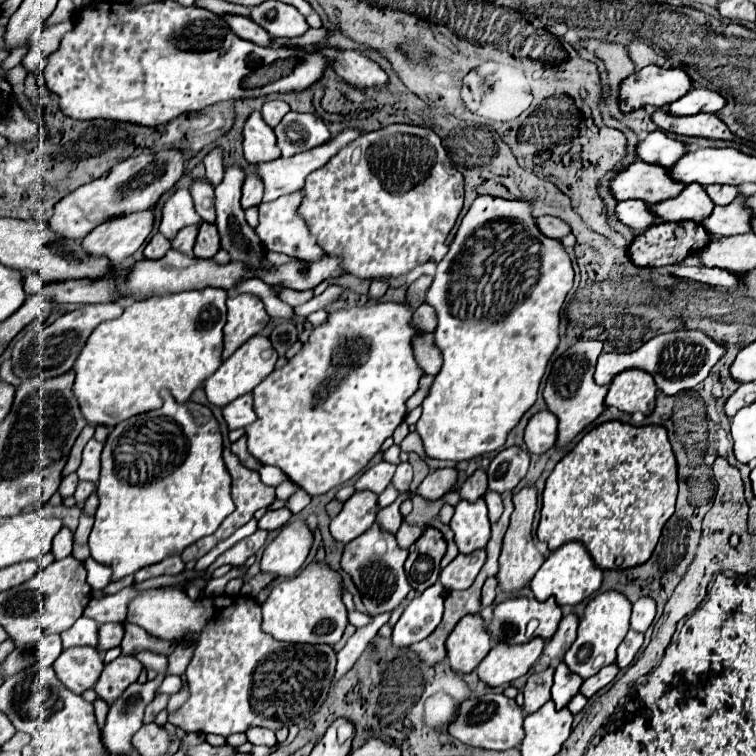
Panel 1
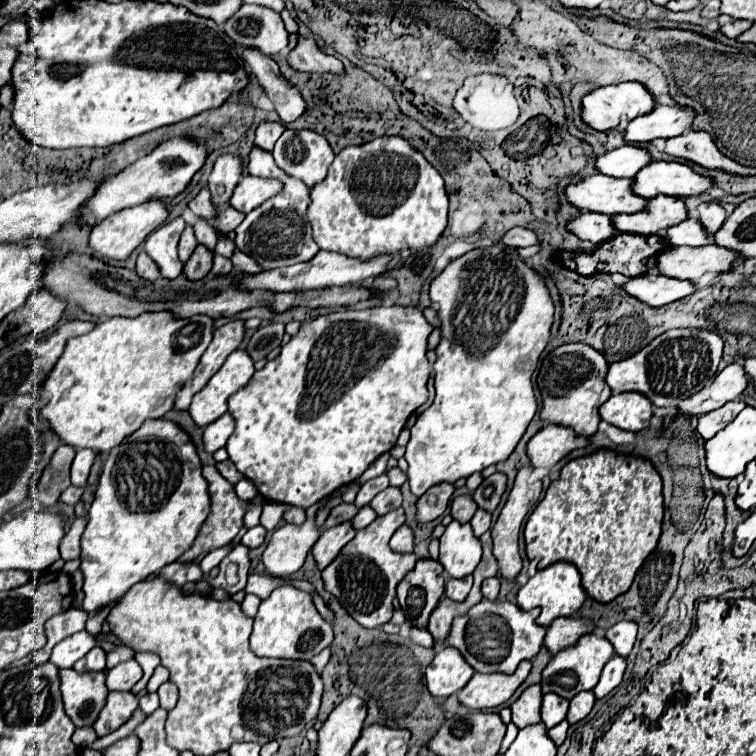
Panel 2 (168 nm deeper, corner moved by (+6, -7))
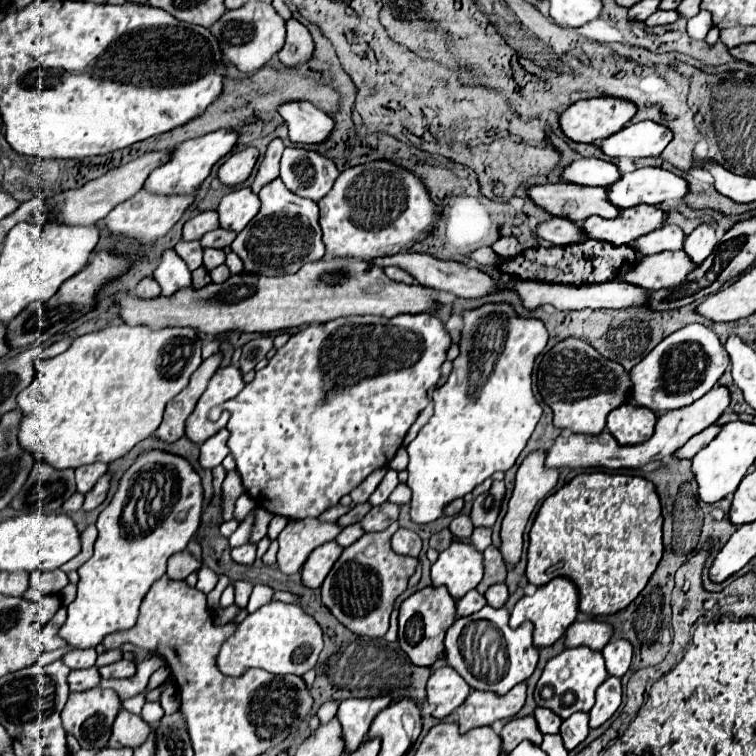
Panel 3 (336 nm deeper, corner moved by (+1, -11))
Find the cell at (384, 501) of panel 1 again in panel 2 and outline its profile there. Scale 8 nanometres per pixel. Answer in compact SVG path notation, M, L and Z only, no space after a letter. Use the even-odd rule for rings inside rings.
M362 507L358 513L356 513L356 517L352 517L352 527L358 531L358 529L364 529L364 527L368 527L372 521L376 519L376 513L374 513L374 509L372 507Z

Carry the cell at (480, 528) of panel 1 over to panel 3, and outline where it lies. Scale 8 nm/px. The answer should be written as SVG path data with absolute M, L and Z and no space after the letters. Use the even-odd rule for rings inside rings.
M455 539L431 567L433 585L445 585L451 597L459 599L475 589L483 577L483 553L471 543Z

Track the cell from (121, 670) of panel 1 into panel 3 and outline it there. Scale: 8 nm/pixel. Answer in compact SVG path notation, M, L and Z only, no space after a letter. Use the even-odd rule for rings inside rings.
M121 707L115 717L109 747L139 747L149 735L149 725L143 721L141 715L135 715Z

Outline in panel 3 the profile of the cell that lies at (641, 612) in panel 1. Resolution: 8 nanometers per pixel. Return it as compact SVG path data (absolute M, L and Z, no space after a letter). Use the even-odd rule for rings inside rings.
M617 639L617 641L609 641L603 647L603 657L607 663L607 671L609 675L615 677L623 677L631 665L631 657L633 657L633 647L627 639Z

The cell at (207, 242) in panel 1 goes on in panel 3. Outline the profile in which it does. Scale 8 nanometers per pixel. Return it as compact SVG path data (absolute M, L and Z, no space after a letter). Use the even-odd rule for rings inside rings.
M201 265L199 269L195 269L195 271L193 271L193 287L195 287L195 289L201 289L201 287L205 287L207 283L211 283L209 271Z

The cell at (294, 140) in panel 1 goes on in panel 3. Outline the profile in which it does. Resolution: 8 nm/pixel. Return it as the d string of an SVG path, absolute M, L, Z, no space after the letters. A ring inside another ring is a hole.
M305 145L285 147L281 157L281 179L301 197L319 201L335 183L339 171L331 159Z

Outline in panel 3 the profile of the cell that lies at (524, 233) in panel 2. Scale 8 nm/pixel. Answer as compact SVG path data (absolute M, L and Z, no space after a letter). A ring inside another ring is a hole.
M501 237L501 239L493 245L493 251L499 253L499 255L503 255L503 257L507 257L507 255L515 257L515 255L517 255L517 245L519 245L517 237Z

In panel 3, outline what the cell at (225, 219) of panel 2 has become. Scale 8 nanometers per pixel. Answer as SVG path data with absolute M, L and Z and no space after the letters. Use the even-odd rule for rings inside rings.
M217 227L217 229L209 231L207 235L203 235L201 245L203 245L203 247L217 247L217 249L223 249L223 247L227 247L227 245L233 243L235 235L237 235L235 231L229 231L229 229Z

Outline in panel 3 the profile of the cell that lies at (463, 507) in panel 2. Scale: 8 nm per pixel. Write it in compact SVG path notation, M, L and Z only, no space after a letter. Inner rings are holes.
M457 515L457 517L453 517L449 529L451 529L451 533L453 533L457 539L463 539L463 541L465 541L465 539L469 539L469 535L473 533L475 527L473 527L469 515Z

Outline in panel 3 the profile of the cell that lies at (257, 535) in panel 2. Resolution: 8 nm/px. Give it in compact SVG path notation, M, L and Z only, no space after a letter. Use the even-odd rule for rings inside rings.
M245 543L241 547L231 549L233 561L243 563L243 565L251 565L255 561L255 553L257 553L257 543Z

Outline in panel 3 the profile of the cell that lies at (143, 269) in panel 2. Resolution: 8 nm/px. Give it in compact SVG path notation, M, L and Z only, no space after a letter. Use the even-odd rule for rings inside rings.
M143 277L141 281L139 281L139 285L135 287L135 293L143 299L143 297L157 297L157 295L161 295L161 287L155 283L155 279L153 277Z

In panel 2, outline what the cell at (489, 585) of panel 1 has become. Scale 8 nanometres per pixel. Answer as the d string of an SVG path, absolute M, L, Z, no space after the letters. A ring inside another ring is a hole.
M490 577L482 583L482 593L486 599L496 599L498 597L498 589L500 589L500 579L498 577Z

